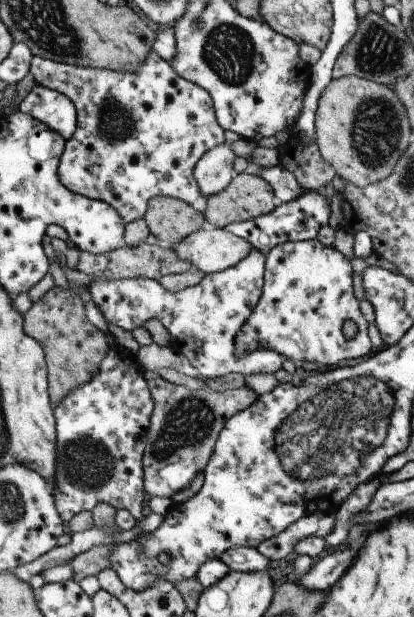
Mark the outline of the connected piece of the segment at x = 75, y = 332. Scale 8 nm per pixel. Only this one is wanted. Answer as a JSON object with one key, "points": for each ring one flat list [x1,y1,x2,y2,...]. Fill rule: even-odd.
{"points":[[54,286,23,315,24,333,35,339,43,349,48,371,51,405,59,405,73,389,87,384,99,371,111,345,106,334,88,321,79,295,69,288]]}

